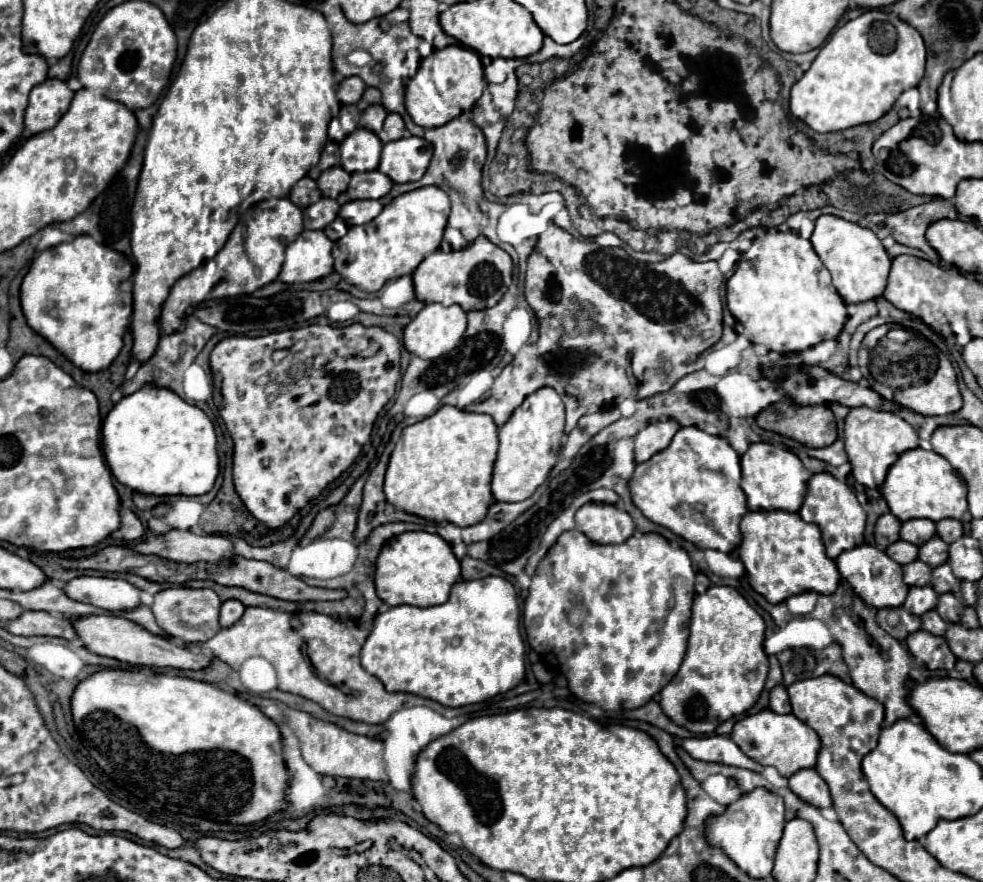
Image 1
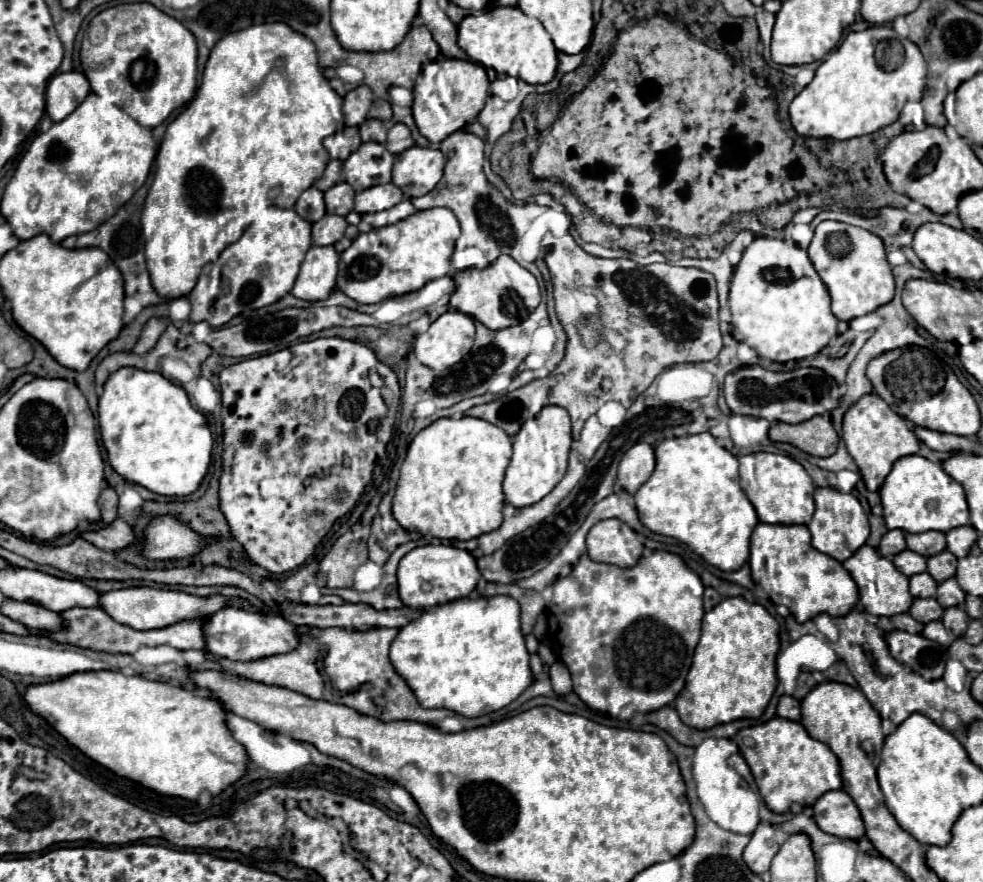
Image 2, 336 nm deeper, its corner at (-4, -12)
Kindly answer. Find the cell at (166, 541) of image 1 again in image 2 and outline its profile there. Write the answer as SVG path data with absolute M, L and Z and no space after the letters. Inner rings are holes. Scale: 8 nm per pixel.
M115 518L109 526L97 530L97 532L93 532L93 530L83 532L81 538L85 538L87 542L91 542L91 544L95 544L97 548L107 550L107 552L121 550L121 548L137 542L131 526L129 526L125 520L121 520L121 518Z

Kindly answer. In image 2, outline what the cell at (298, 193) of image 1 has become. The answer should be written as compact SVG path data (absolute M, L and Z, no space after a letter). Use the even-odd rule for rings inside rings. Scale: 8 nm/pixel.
M315 186L307 188L307 190L299 196L299 200L297 200L297 204L295 204L295 212L297 212L301 218L305 218L307 222L317 222L317 220L325 214L323 192L317 190Z

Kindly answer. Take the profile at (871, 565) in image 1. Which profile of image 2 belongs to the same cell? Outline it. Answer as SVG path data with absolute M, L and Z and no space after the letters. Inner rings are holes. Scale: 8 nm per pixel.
M861 546L861 550L857 550L857 554L853 554L853 558L847 558L843 562L845 570L851 574L851 578L855 580L857 588L859 588L859 602L863 604L867 614L873 616L895 616L895 614L903 614L909 610L913 596L909 594L909 578L903 576L889 558L881 556L875 548L871 546Z

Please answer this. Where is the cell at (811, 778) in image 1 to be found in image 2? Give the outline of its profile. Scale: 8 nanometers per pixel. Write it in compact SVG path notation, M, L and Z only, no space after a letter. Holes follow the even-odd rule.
M845 790L825 792L813 804L813 818L823 832L837 838L861 840L865 836L861 812Z

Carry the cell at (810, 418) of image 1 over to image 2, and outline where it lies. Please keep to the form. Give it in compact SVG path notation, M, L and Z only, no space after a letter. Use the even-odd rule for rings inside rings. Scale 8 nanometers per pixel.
M817 416L801 424L777 422L769 430L773 442L789 442L811 456L831 456L837 450L839 436L829 416Z

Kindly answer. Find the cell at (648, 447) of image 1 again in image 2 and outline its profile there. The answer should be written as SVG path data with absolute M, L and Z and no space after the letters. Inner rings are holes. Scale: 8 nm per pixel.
M635 444L625 452L625 458L619 462L617 484L625 492L635 494L641 484L649 480L655 468L655 450L649 444Z

